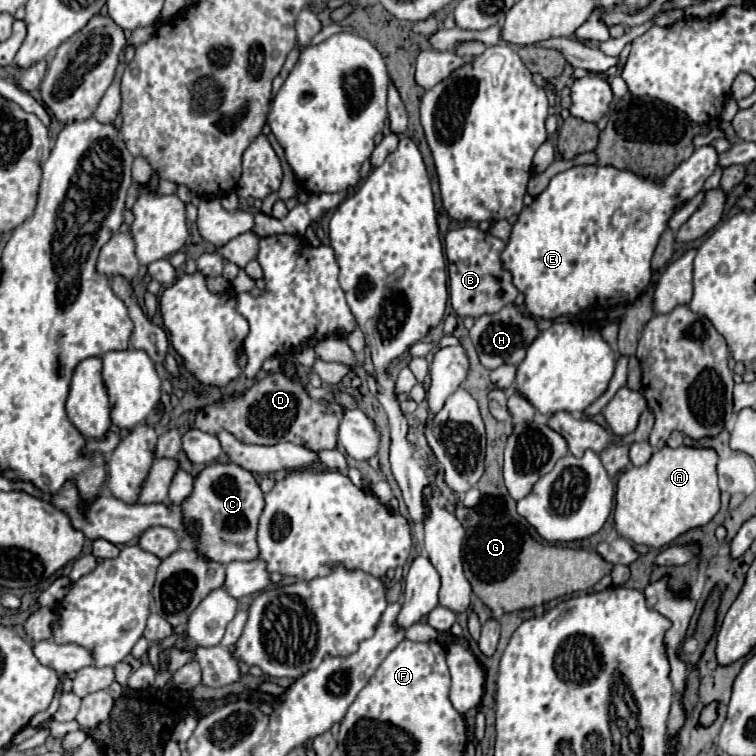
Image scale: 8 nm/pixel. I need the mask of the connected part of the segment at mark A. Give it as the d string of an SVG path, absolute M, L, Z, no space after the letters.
M663 447L657 449L649 463L641 467L631 467L625 471L617 481L617 495L615 495L615 527L617 533L633 543L649 545L649 547L663 547L669 545L681 533L707 525L715 513L719 511L719 485L717 485L717 453L711 447Z

